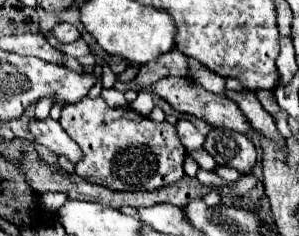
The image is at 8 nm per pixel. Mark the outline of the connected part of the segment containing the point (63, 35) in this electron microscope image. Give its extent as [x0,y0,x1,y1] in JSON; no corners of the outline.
[51,24,79,44]

